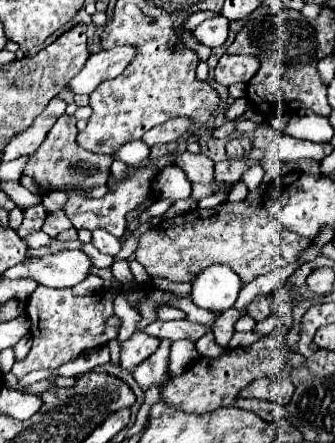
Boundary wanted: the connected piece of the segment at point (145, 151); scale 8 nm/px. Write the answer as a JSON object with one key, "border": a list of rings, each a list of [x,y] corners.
{"border":[[[137,140],[122,146],[114,153],[114,156],[116,160],[121,160],[128,166],[136,168],[142,164],[149,153],[150,147],[148,147],[142,140]]]}

